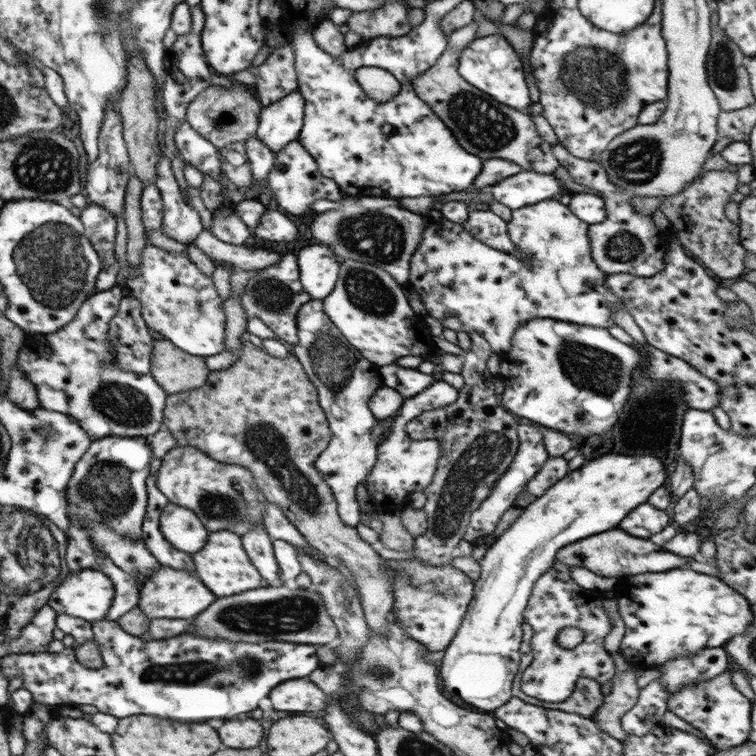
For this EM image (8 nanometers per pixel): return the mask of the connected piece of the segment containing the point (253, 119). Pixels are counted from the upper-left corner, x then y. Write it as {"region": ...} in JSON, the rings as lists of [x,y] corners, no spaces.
{"region":[[[236,82],[230,87],[210,85],[187,106],[185,122],[224,152],[229,144],[255,135],[261,111],[261,103],[251,88]]]}

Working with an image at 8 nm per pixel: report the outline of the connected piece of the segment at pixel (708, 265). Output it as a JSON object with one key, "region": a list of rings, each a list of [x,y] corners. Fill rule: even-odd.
{"region":[[[712,164],[703,170],[703,175],[681,193],[666,197],[658,209],[670,220],[668,235],[676,237],[696,260],[714,276],[722,279],[741,277],[745,270],[746,250],[742,246],[738,224],[725,215],[725,206],[730,196],[737,191],[738,175],[731,170],[719,169]]]}

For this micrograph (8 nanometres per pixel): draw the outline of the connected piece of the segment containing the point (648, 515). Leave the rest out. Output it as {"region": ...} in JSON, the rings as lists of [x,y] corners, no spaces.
{"region":[[[652,504],[638,506],[620,522],[620,528],[628,534],[640,536],[640,538],[650,538],[656,532],[664,530],[672,518],[670,511],[656,510]]]}

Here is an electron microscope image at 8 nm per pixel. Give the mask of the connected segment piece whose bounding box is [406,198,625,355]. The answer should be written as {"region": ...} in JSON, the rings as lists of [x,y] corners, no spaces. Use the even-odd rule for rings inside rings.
{"region":[[[558,198],[543,200],[537,202],[536,204],[523,206],[512,211],[512,219],[508,222],[507,227],[509,237],[514,243],[516,251],[518,251],[520,255],[524,256],[524,259],[528,259],[528,261],[530,261],[530,264],[532,265],[530,268],[528,268],[522,260],[518,260],[514,253],[508,254],[506,252],[490,248],[487,244],[484,244],[477,238],[474,238],[463,227],[463,225],[460,226],[460,224],[448,222],[448,220],[446,220],[440,212],[436,212],[436,210],[430,210],[430,212],[424,216],[424,222],[426,222],[426,224],[424,224],[423,238],[418,245],[418,250],[416,250],[415,254],[412,255],[409,280],[406,284],[411,286],[416,294],[418,294],[418,296],[420,296],[420,298],[425,302],[425,306],[427,308],[426,315],[436,318],[436,320],[444,326],[444,329],[454,330],[456,333],[466,332],[468,334],[481,334],[482,338],[489,342],[489,345],[494,353],[501,355],[505,354],[511,347],[512,338],[514,338],[514,334],[518,326],[522,326],[522,324],[534,320],[534,318],[574,322],[576,325],[608,329],[616,325],[616,322],[614,322],[614,312],[619,310],[619,308],[625,308],[622,302],[620,302],[620,298],[609,292],[608,286],[606,286],[607,274],[600,270],[600,268],[596,266],[596,262],[592,260],[592,245],[590,244],[590,239],[588,238],[589,224],[581,221],[575,214],[572,214],[568,205],[560,203]]]}

